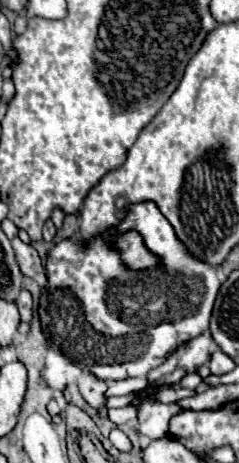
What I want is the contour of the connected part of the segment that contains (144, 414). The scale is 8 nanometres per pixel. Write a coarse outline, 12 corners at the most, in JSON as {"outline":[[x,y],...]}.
{"outline":[[140,400],[140,434],[156,440],[168,436],[168,420],[178,404]]}

